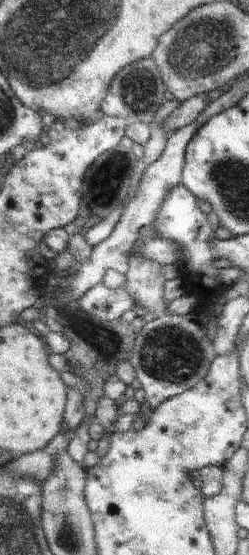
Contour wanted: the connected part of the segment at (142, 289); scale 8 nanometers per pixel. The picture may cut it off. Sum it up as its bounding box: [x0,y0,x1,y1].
[124,249,166,318]

